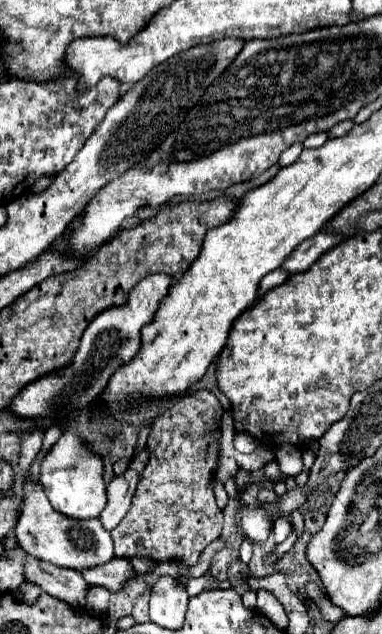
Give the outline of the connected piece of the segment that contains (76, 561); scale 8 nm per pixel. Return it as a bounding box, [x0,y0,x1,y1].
[16,428,114,568]

